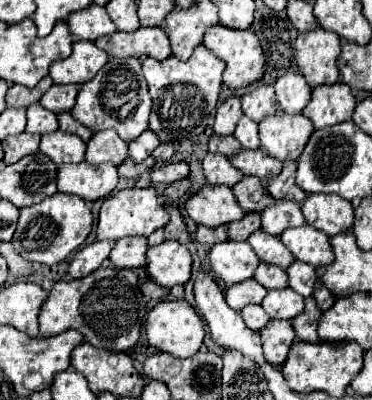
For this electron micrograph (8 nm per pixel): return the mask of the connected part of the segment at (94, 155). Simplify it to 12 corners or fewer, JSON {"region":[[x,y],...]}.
{"region":[[113,130],[93,134],[85,160],[119,166],[127,144]]}

